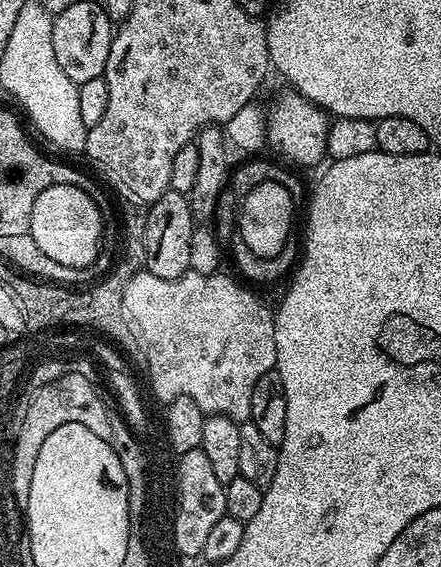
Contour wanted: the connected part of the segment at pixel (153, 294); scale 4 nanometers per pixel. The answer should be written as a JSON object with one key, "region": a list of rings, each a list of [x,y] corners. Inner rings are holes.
{"region":[[[189,271],[178,279],[158,279],[153,273],[140,272],[129,281],[124,315],[132,333],[139,338],[140,349],[147,361],[146,375],[152,380],[152,393],[161,403],[179,397],[194,399],[205,415],[219,415],[244,423],[252,416],[254,387],[258,387],[258,379],[276,368],[276,318],[271,308],[267,309],[250,290],[243,289],[248,287],[235,276],[227,277],[226,273],[202,275]]]}

